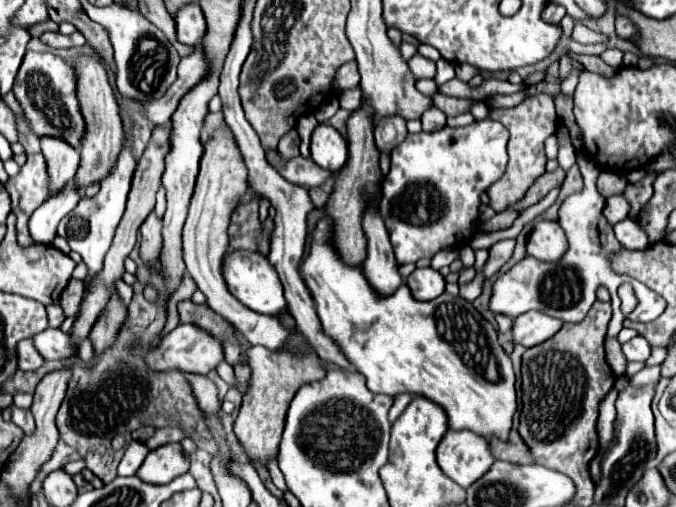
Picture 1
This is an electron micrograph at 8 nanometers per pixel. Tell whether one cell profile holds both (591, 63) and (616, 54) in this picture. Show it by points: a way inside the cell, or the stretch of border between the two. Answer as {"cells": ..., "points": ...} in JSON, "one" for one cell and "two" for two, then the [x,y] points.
{"cells":"two","points":[[598,56],[606,65],[610,65],[610,67],[616,70]]}

